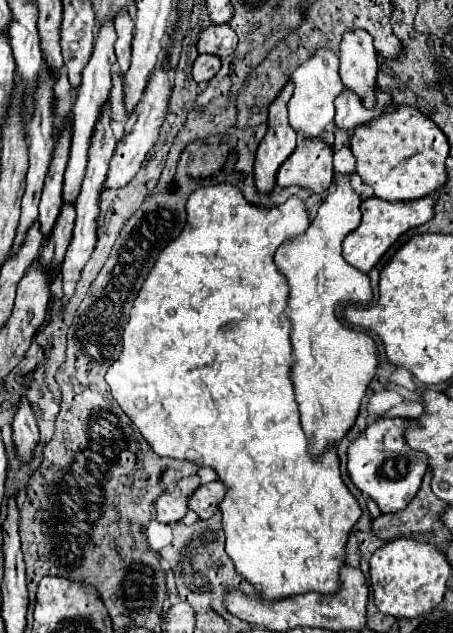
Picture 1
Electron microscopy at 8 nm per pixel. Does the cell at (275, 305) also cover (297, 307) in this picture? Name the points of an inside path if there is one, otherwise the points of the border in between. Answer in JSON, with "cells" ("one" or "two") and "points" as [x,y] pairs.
{"cells":"two","points":[[277,251],[277,253],[275,254],[275,264],[277,270],[283,275],[283,278],[287,280],[288,294],[286,317],[291,325],[291,362]]}

